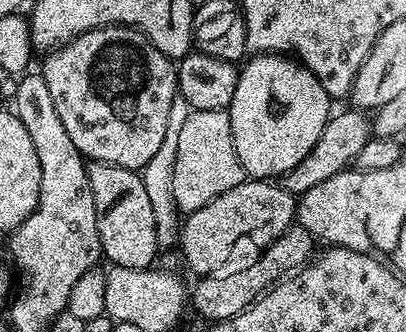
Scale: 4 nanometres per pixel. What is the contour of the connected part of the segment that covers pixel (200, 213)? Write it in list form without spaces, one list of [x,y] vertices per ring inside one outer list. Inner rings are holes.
[[[244,180],[237,188],[221,192],[217,200],[209,200],[205,208],[186,215],[179,231],[178,249],[183,249],[183,258],[195,276],[217,274],[231,258],[235,245],[242,238],[252,238],[260,244],[277,240],[297,218],[296,195],[271,180]]]

